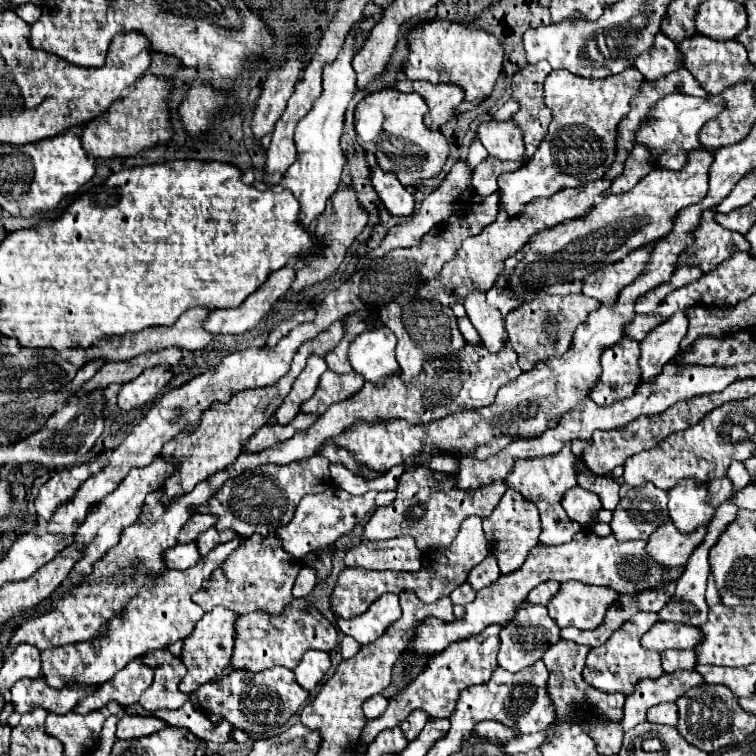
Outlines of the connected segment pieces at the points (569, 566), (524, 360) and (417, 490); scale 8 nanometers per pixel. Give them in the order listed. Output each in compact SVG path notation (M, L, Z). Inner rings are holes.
M581 529L569 543L563 543L557 547L547 547L541 543L535 545L529 557L525 559L525 563L521 565L521 569L513 571L511 575L501 575L497 581L477 591L477 597L465 607L465 619L453 619L445 623L435 617L427 617L421 623L417 623L413 627L413 635L407 643L407 649L401 651L401 659L411 661L421 655L433 655L445 649L453 641L481 633L487 625L493 625L493 623L503 625L513 615L517 601L523 601L533 587L549 579L559 581L559 583L577 579L589 585L607 585L615 589L617 593L633 595L645 589L653 589L653 585L657 585L661 577L669 577L671 581L677 581L679 575L681 571L665 573L665 569L659 569L659 565L653 565L653 561L645 557L645 541L617 543L613 535L601 539L601 537L593 537L593 533L589 533L587 529Z
M537 295L533 301L519 305L517 309L505 315L505 329L513 351L519 355L519 365L523 371L531 371L537 363L543 363L551 357L563 357L573 345L573 331L581 325L587 315L599 309L597 299L581 295Z
M425 467L407 469L397 483L397 497L387 507L377 507L371 515L369 523L363 527L363 535L369 541L379 539L391 539L391 537L403 537L411 535L417 541L417 547L421 551L429 549L447 549L453 539L457 537L457 531L465 517L479 515L487 517L493 511L493 505L501 499L501 493L505 493L505 483L495 481L493 485L481 487L481 489L453 489L453 477L447 473L437 473Z

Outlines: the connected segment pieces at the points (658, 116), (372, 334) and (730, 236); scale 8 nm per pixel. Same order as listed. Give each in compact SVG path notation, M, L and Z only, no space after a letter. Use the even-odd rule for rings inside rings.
M671 93L671 95L663 97L661 101L657 101L657 105L653 107L653 113L651 113L651 121L639 129L637 141L651 149L651 153L655 155L655 159L659 161L661 167L679 171L689 161L691 151L703 149L703 143L699 141L699 133L701 133L703 125L707 121L715 119L723 109L725 109L725 105L715 105L709 95L691 97L685 93Z
M381 325L381 329L369 329L361 333L349 349L353 371L363 375L367 381L373 381L375 385L383 385L385 379L399 373L395 345L397 337L385 325Z
M705 211L701 217L701 225L697 227L695 241L691 247L687 247L679 261L677 267L681 265L697 265L705 273L713 271L719 263L727 261L733 253L737 251L749 251L749 241L741 233L733 233L725 227L721 227L715 221L713 211Z

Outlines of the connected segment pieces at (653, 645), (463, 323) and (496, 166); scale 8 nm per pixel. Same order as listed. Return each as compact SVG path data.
M657 623L653 625L643 637L641 645L651 651L665 651L665 649L693 649L701 639L701 631L689 625L677 623Z
M467 317L457 318L457 323L458 329L461 331L465 340L474 346L478 346L481 338L469 319Z
M489 155L487 161L481 161L475 171L473 171L473 187L479 195L489 195L497 191L497 177L507 171L519 169L521 163L513 161L499 161L499 159Z

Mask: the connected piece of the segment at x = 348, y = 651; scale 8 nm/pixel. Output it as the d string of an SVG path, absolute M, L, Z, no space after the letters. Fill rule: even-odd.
M343 637L341 641L341 653L343 653L343 659L349 659L353 657L357 651L359 651L359 643L353 639L353 637Z

